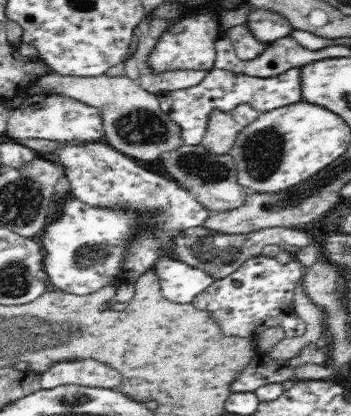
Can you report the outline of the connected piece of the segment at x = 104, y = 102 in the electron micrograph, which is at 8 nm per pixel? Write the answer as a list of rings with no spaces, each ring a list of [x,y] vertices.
[[[54,72],[43,74],[35,84],[50,91],[51,94],[76,99],[101,111],[106,133],[102,141],[142,163],[161,162],[163,153],[171,153],[184,145],[181,126],[177,126],[177,123],[169,118],[169,114],[161,110],[158,96],[145,91],[138,82],[126,75],[109,77],[105,73],[95,78],[84,78],[64,76]]]

